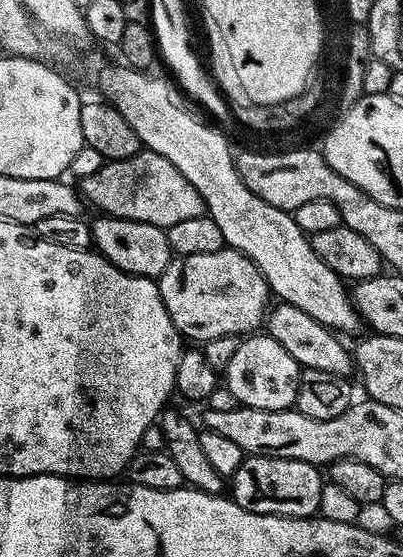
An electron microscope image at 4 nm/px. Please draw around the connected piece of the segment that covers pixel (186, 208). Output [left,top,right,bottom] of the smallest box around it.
[80,148,204,230]

